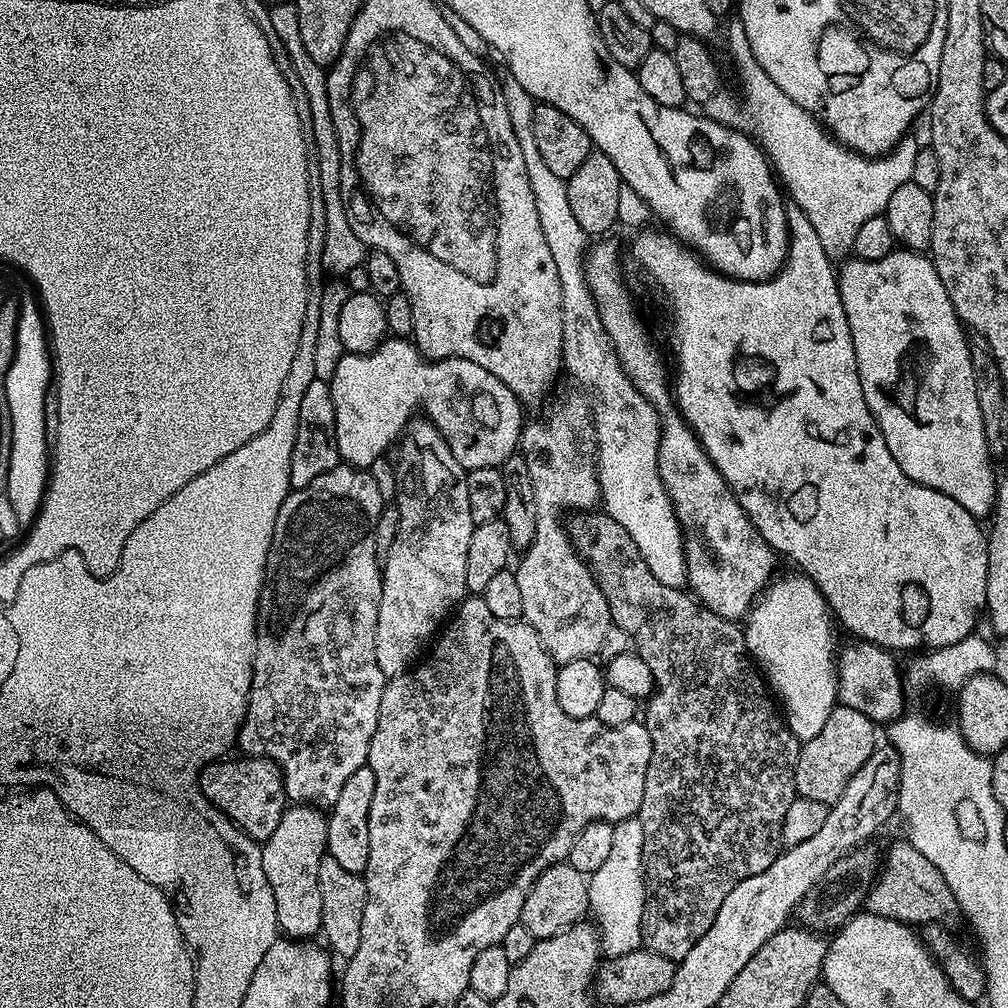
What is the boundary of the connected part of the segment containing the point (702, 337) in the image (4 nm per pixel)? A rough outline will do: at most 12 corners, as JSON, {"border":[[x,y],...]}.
{"border":[[671,232],[674,403],[750,522],[880,648],[973,635],[988,541],[894,462],[838,272]]}

